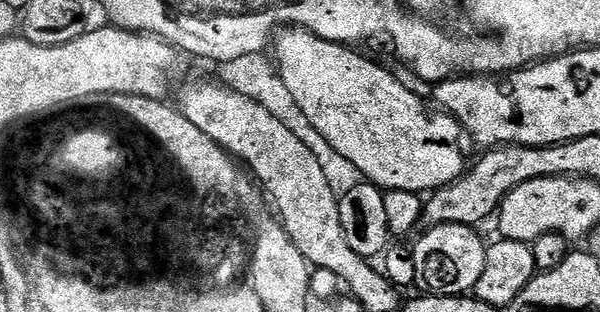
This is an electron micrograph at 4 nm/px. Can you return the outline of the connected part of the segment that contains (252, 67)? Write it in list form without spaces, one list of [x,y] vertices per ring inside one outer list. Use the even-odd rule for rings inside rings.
[[[264,52],[254,53],[253,55],[243,55],[239,59],[233,59],[222,62],[219,66],[220,82],[228,89],[235,90],[246,98],[253,99],[259,106],[268,111],[275,119],[284,123],[293,135],[300,139],[305,147],[316,156],[317,163],[321,166],[321,171],[324,172],[325,179],[328,180],[329,187],[332,188],[335,197],[341,198],[351,190],[363,182],[357,167],[349,159],[345,159],[343,155],[339,155],[337,151],[333,151],[333,147],[325,142],[325,137],[309,119],[305,113],[297,106],[296,99],[289,92],[289,87],[285,86],[284,80],[281,79],[279,68],[274,60]]]

